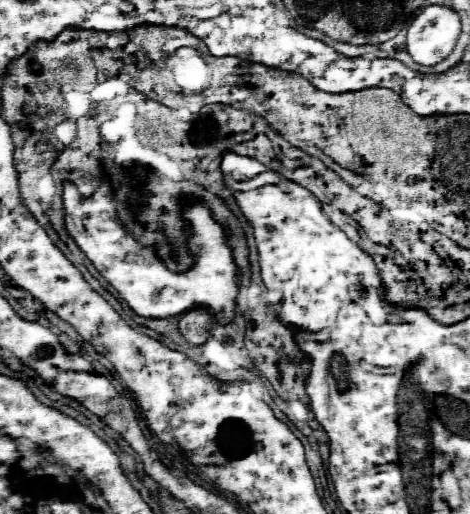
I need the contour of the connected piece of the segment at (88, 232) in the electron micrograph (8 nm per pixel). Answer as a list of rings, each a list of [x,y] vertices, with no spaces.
[[[64,181],[62,201],[64,201],[64,227],[68,235],[76,241],[82,253],[98,269],[98,273],[118,291],[118,295],[130,305],[130,309],[136,315],[148,319],[164,319],[186,311],[180,317],[178,327],[184,339],[190,341],[192,345],[206,343],[208,333],[212,329],[212,317],[222,325],[234,319],[238,275],[232,259],[232,249],[228,247],[226,229],[212,219],[212,213],[204,203],[192,203],[184,213],[190,219],[190,223],[196,225],[194,235],[190,239],[190,251],[196,253],[196,263],[186,273],[170,273],[148,247],[138,245],[136,239],[124,231],[124,227],[116,217],[112,191],[106,181],[100,183],[100,187],[90,197],[82,197],[72,181]]]

